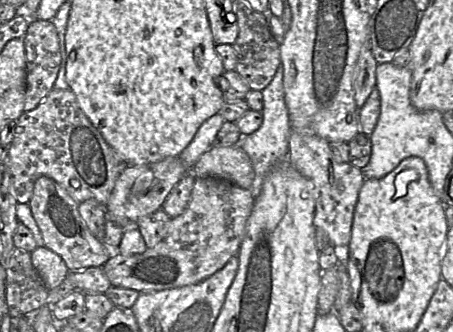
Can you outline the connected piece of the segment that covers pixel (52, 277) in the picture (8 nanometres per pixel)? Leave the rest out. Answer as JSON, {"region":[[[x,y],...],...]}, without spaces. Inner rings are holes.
{"region":[[[45,246],[36,247],[31,253],[31,260],[49,291],[57,288],[70,272],[61,256]]]}

